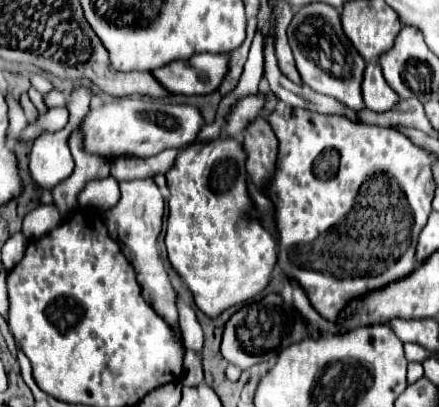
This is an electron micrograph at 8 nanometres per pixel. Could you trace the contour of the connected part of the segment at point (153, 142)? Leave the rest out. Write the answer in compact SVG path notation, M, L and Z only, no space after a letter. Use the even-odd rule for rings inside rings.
M121 98L101 108L93 108L89 118L83 122L85 134L85 150L93 154L101 154L105 158L115 156L155 156L165 148L183 148L183 144L191 144L199 136L199 128L203 128L205 120L201 110L191 104L159 104L149 100L133 100Z

